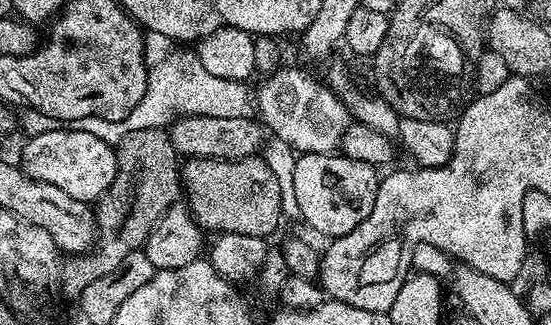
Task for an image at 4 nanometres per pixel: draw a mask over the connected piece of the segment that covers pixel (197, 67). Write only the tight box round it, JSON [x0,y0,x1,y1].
[19,49,255,147]

